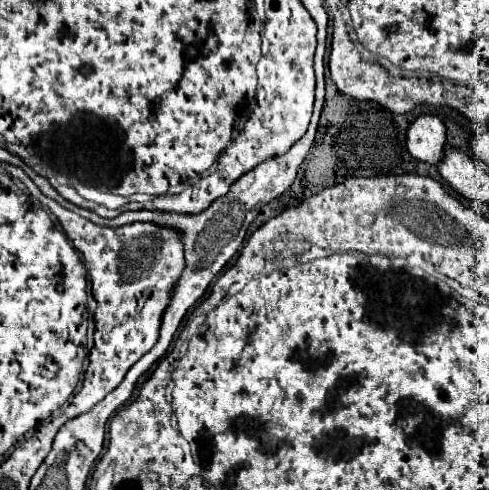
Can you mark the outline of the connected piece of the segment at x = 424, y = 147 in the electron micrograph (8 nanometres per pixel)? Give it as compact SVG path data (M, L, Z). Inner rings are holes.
M419 116L407 130L409 154L425 164L437 166L445 152L445 126L439 116Z

